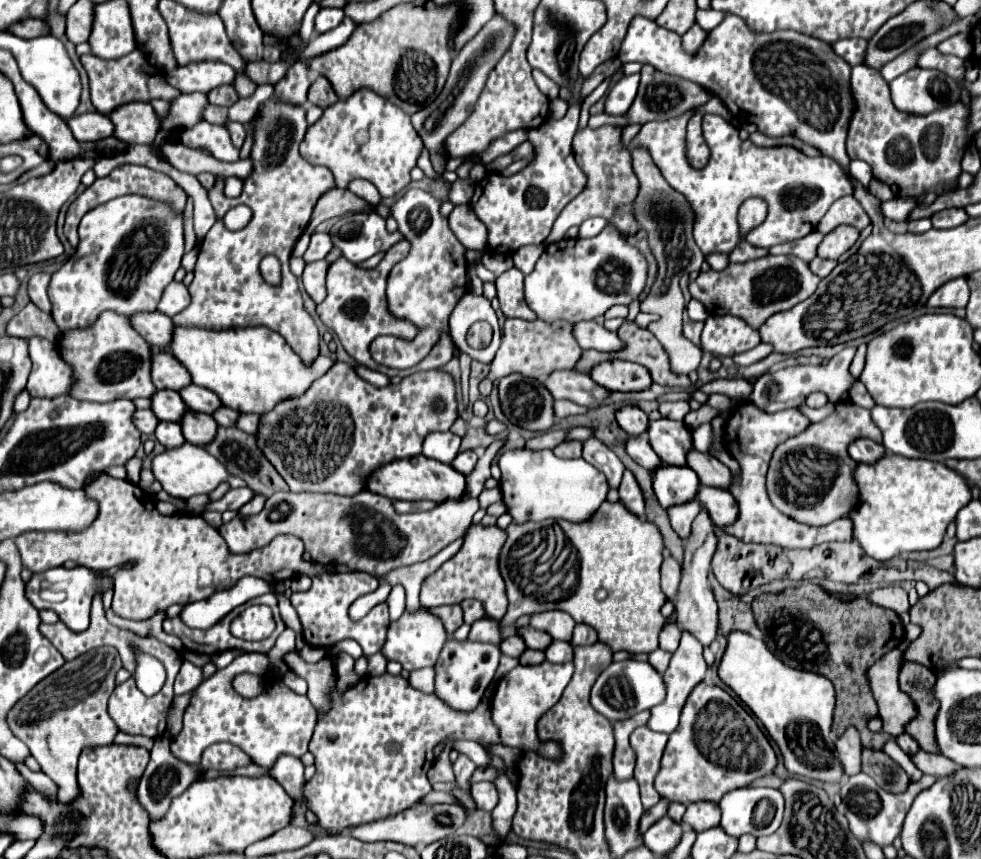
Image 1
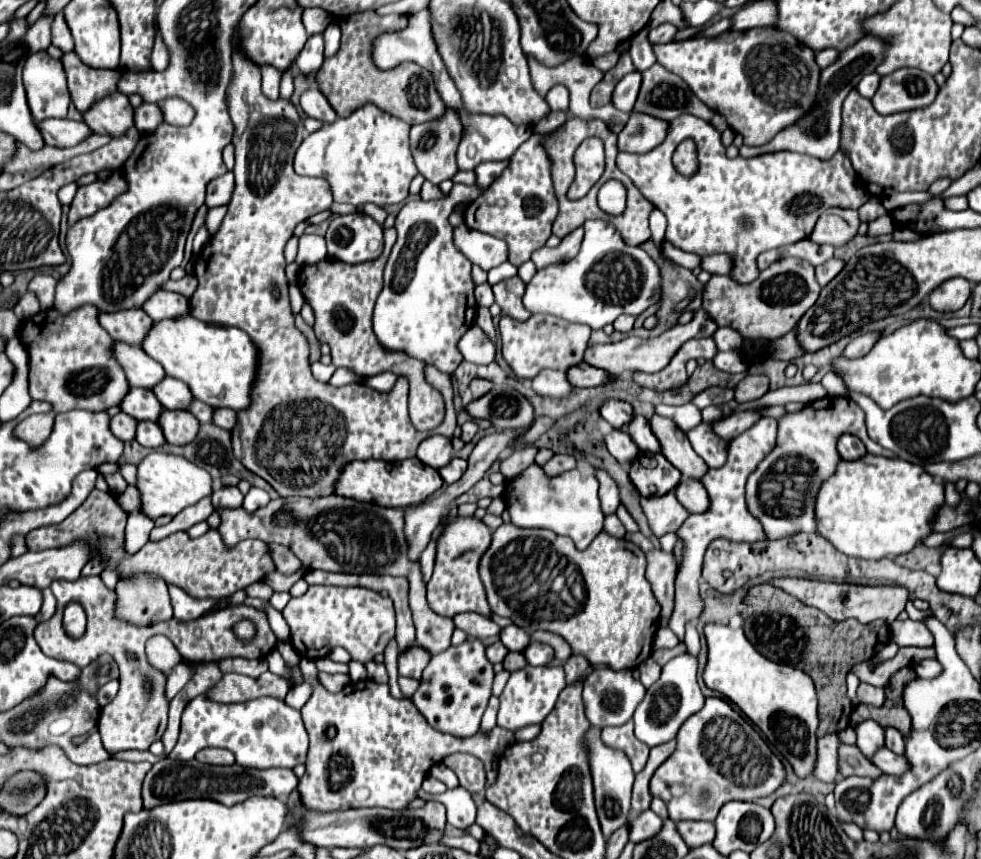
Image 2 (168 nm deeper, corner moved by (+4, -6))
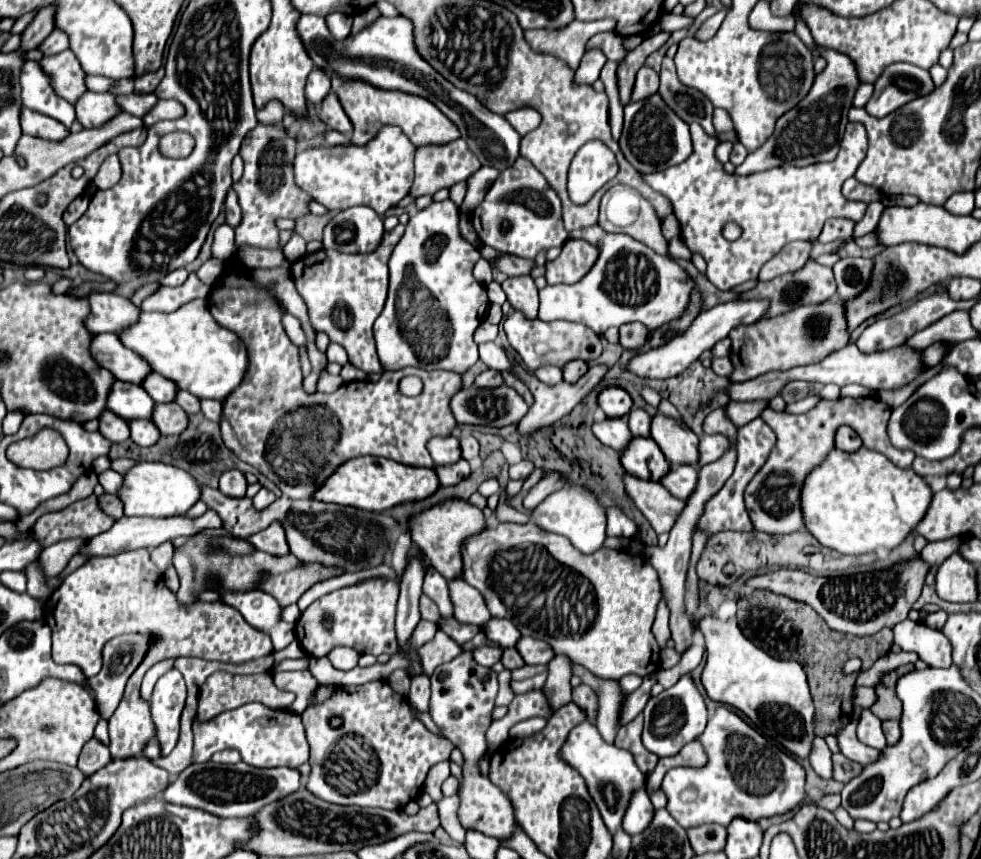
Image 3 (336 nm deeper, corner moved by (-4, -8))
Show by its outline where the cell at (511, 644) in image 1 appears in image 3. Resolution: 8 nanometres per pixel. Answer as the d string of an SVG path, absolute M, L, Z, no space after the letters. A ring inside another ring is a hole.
M480 646L474 650L476 662L480 662L482 666L494 666L496 662L500 662L502 658L502 648L500 646Z

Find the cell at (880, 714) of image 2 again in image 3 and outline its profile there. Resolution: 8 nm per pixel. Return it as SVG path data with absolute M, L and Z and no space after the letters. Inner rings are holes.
M906 664L902 668L896 668L894 672L886 674L884 680L876 686L876 694L878 694L878 700L876 704L870 708L880 720L900 720L902 716L902 704L896 696L896 682L902 674L906 672L912 672L914 670L914 664Z

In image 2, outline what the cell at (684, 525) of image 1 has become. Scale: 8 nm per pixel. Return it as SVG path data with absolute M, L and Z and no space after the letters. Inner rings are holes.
M672 492L656 498L640 498L640 506L648 518L648 526L656 536L676 532L688 518L688 510L680 506Z

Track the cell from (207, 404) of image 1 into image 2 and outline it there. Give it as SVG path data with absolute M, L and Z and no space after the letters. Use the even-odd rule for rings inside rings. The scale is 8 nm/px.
M162 378L152 392L156 394L158 402L162 404L162 408L168 410L186 410L192 402L192 392L188 390L188 386L176 378Z

